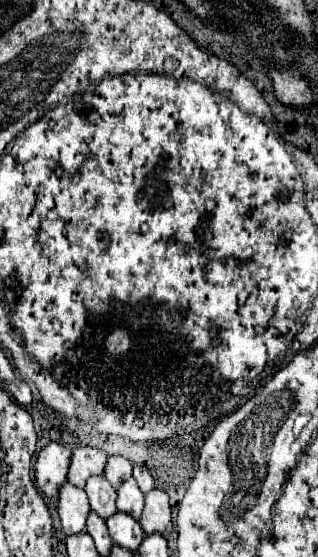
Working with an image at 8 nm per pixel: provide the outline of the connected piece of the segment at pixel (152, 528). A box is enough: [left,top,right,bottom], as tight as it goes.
[138,489,172,537]

